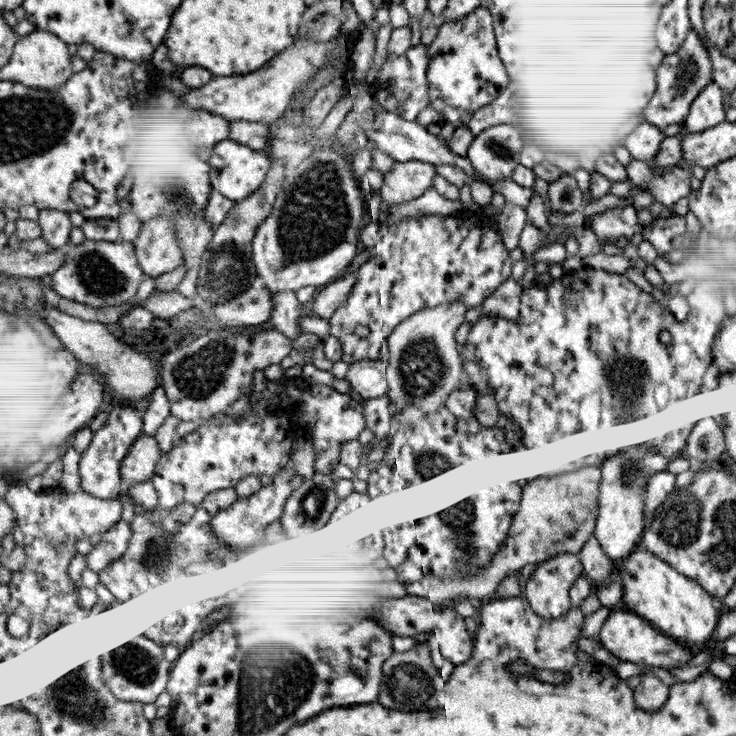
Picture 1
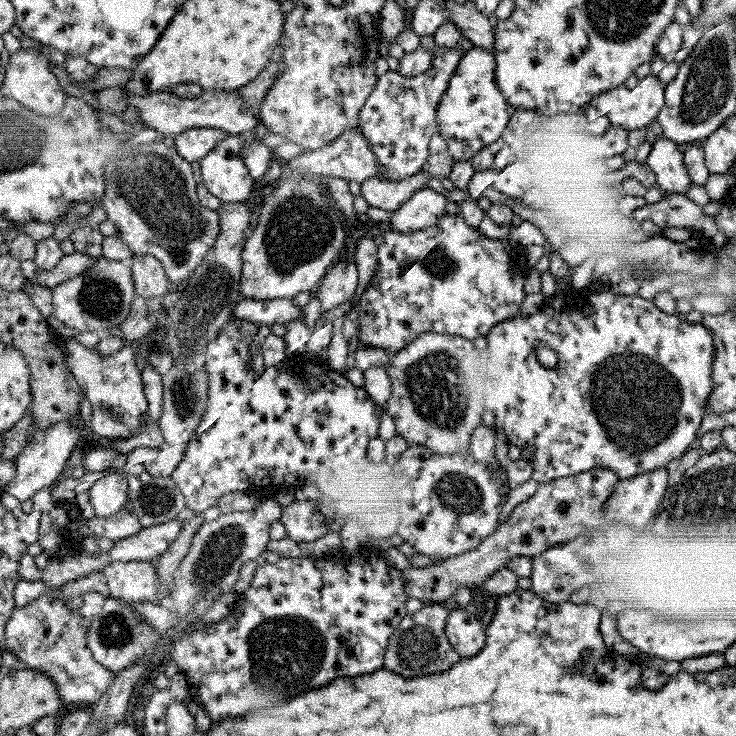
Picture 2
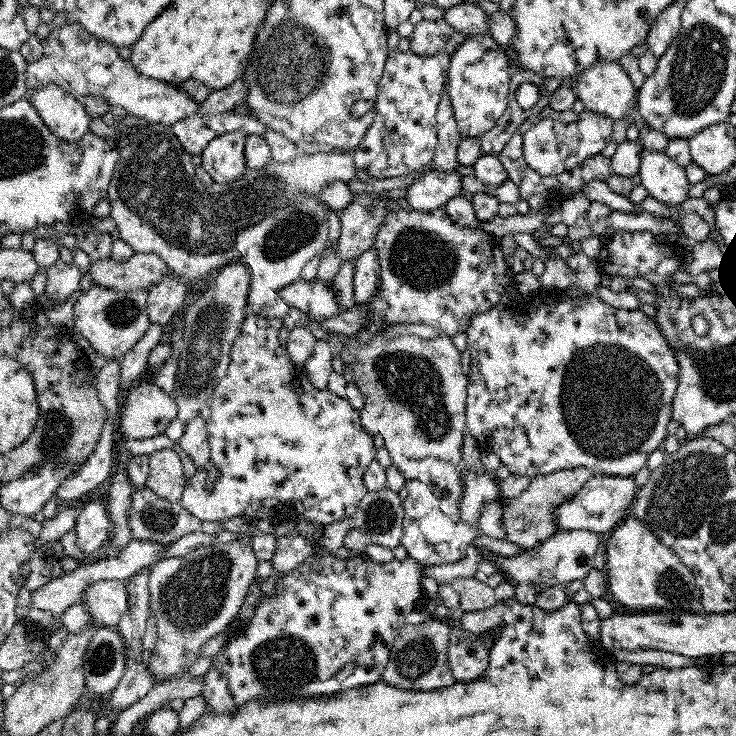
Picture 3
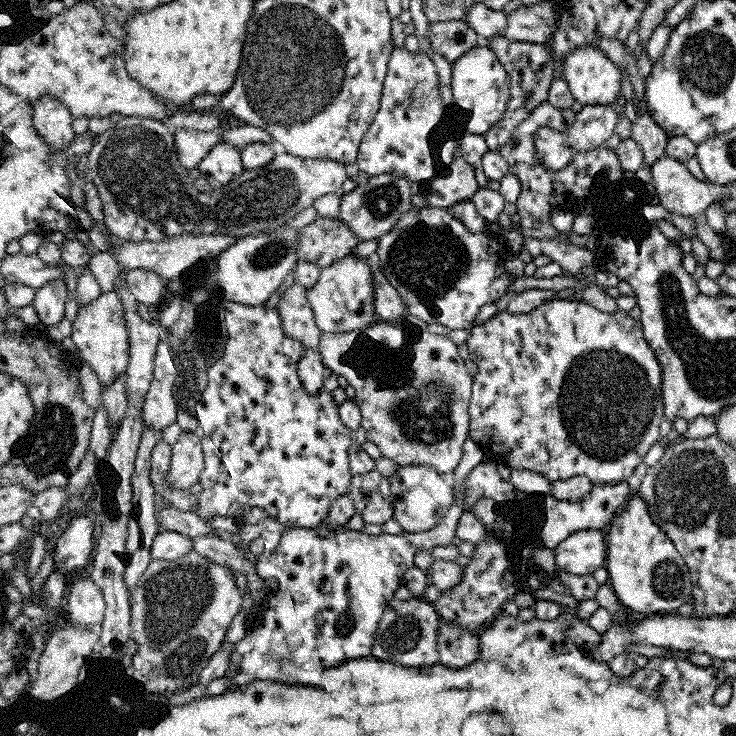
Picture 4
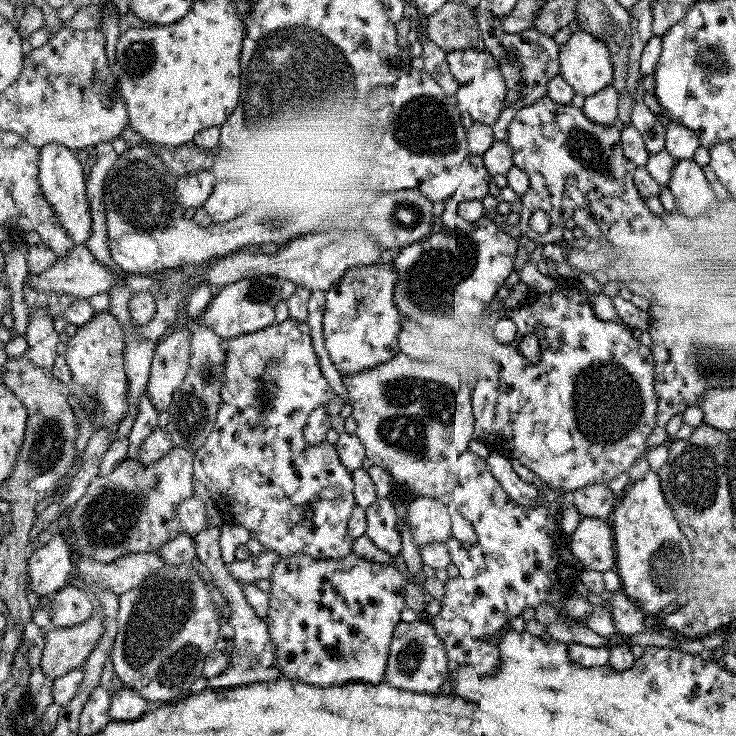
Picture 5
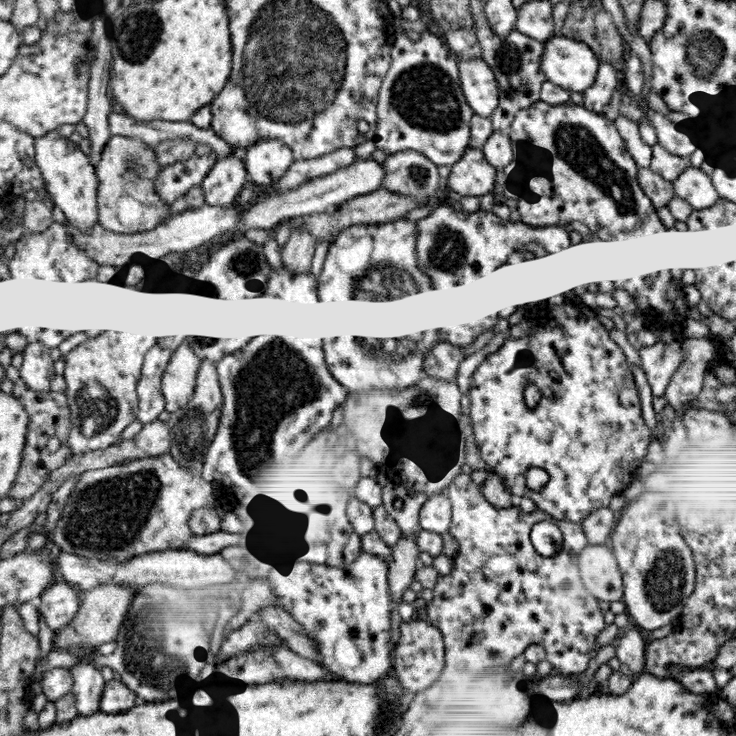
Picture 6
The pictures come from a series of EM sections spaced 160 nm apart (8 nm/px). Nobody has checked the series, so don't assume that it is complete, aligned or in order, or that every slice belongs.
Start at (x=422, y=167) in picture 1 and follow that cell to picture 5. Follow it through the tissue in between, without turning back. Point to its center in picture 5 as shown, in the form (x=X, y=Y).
(x=470, y=180)

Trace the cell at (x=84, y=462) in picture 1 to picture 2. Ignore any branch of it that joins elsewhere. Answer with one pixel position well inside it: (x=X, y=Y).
(x=110, y=494)

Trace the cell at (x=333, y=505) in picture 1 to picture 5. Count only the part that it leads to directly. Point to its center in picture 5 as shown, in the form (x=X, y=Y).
(x=257, y=568)

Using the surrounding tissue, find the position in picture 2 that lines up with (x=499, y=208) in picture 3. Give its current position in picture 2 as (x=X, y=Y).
(x=518, y=212)

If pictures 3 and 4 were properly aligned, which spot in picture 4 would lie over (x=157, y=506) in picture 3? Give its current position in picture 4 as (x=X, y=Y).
(x=154, y=505)

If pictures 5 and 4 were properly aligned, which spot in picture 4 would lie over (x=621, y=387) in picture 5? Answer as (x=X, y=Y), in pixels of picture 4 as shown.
(x=615, y=391)

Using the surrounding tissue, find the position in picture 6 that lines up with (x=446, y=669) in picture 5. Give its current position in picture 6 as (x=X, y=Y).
(x=447, y=665)

